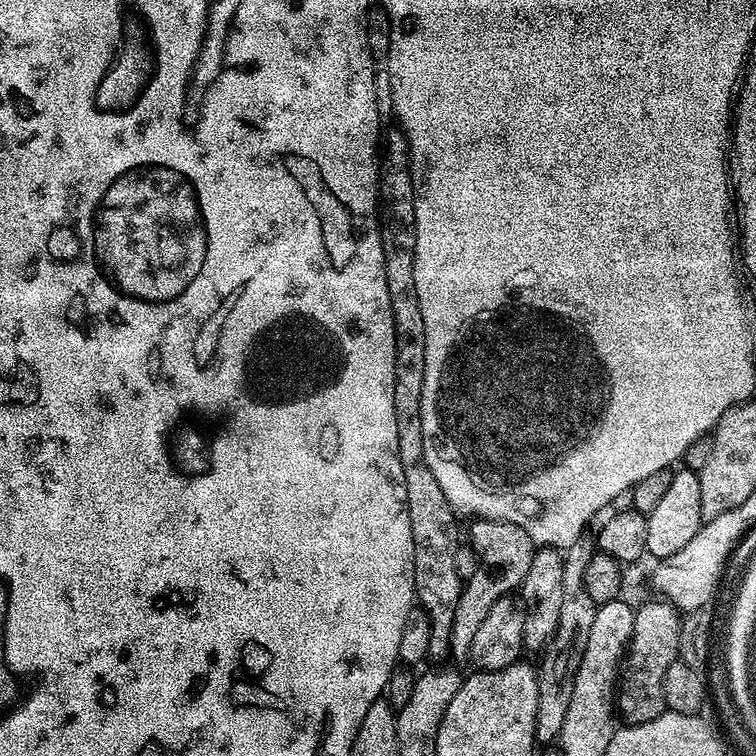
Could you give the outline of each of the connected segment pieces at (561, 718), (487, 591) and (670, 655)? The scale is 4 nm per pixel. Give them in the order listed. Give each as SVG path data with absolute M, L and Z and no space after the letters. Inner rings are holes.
M591 535L579 536L563 553L562 614L558 614L558 626L552 639L543 649L544 661L538 664L538 714L536 715L536 738L540 742L552 742L566 722L566 706L570 706L570 694L574 692L574 678L586 650L586 638L590 638L590 626L594 622L597 605L590 594L586 594L584 575L586 565L594 551ZM548 740L548 741L544 741Z
M505 520L471 521L472 529L467 529L466 536L472 539L472 548L480 559L480 565L472 572L472 577L463 581L460 597L454 610L454 626L452 627L453 645L468 646L474 640L474 634L482 625L486 614L499 599L515 593L524 583L530 571L531 560L534 558L537 545L532 543L530 534L522 530L522 526L514 526Z
M667 603L644 604L635 609L632 639L628 642L622 667L618 672L618 691L614 697L615 707L624 715L623 723L631 726L650 722L665 710L664 679L666 670L680 655L681 613Z

